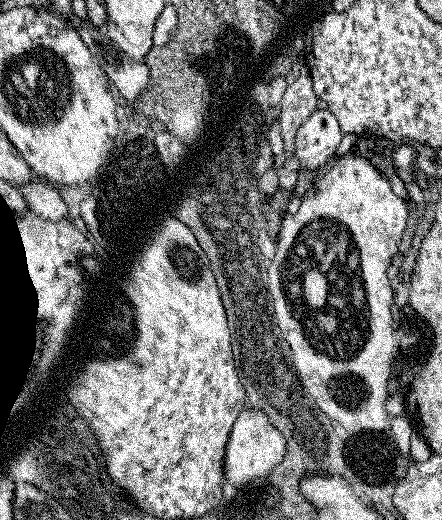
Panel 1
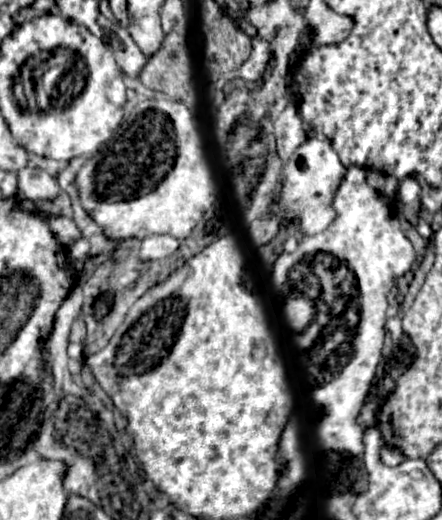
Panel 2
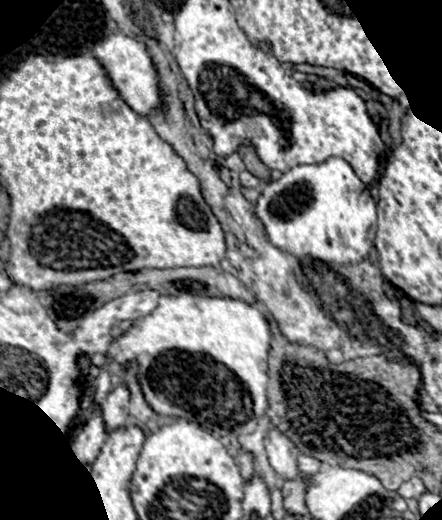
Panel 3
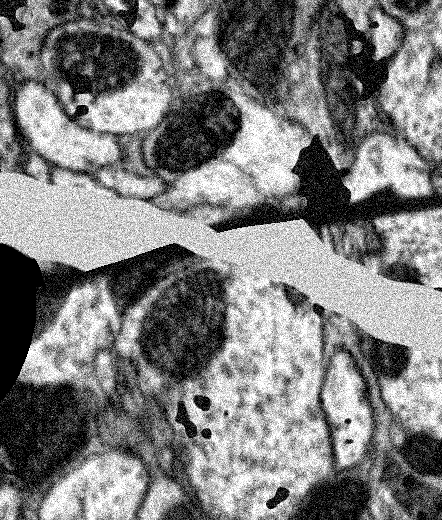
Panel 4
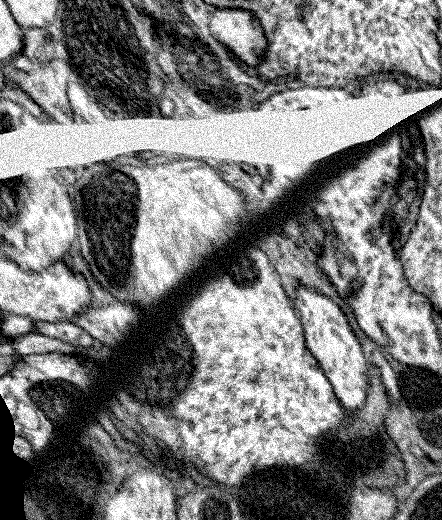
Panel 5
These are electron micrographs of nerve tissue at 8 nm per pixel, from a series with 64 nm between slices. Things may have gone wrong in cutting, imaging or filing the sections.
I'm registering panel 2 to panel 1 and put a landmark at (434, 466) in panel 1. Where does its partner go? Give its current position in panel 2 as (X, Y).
(399, 471)

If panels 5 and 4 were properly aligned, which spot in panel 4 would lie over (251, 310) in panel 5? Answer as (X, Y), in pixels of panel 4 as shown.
(290, 330)

